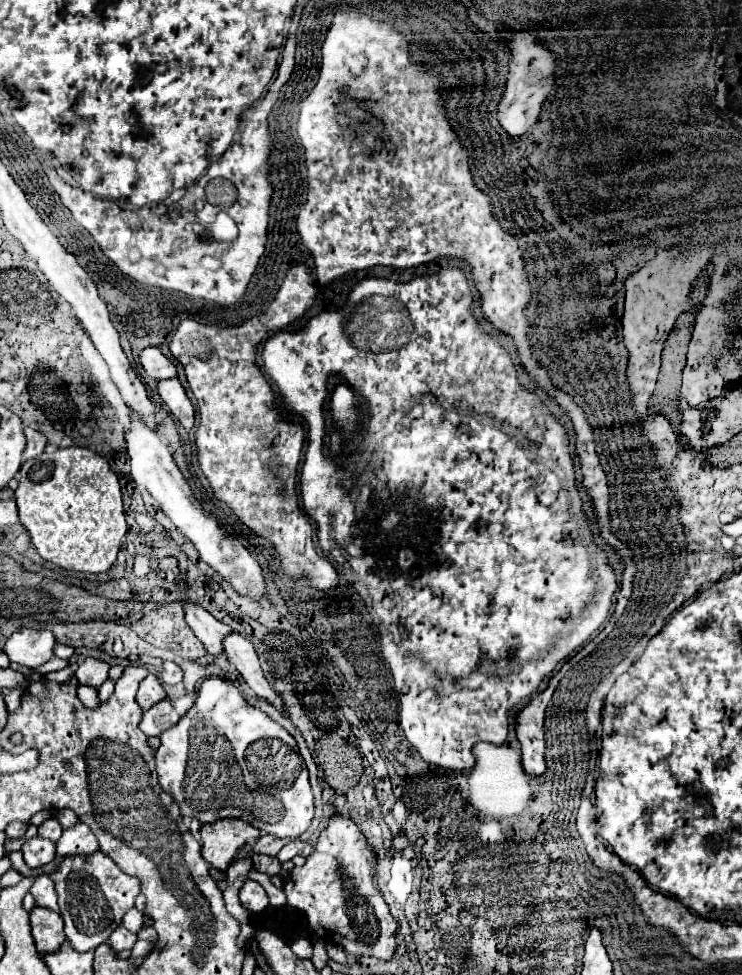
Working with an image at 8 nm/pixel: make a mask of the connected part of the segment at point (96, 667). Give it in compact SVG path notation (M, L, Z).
M85 658L85 662L79 664L77 670L75 670L75 678L77 678L81 684L89 684L89 686L99 688L99 686L107 680L109 668L111 668L111 666L109 666L107 662L103 662L103 660Z

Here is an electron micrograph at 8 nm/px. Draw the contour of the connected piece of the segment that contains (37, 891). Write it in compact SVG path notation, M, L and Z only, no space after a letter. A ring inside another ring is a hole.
M41 874L35 878L31 890L29 890L37 902L37 906L41 908L49 908L49 910L55 910L59 912L59 904L57 904L57 894L55 894L55 888L53 888L53 882L47 874Z

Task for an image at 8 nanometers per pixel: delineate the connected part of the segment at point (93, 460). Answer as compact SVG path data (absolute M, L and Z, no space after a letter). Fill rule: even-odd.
M69 446L59 448L57 452L49 454L43 452L41 456L27 460L19 470L19 488L15 490L19 520L27 528L31 536L31 544L35 546L37 554L45 560L77 572L107 572L121 548L121 538L127 532L123 500L121 500L121 486L117 474L111 470L109 462L83 446Z

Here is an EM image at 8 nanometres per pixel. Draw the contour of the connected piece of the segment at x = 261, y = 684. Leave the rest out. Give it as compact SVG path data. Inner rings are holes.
M233 630L231 634L225 636L223 654L227 656L229 662L233 662L237 672L243 676L243 680L249 684L249 688L259 698L269 700L283 716L287 716L287 710L285 710L283 702L281 702L281 696L265 680L265 676L261 672L261 666L259 666L259 660L257 660L257 654L255 654L255 648L247 638L243 638L239 632Z

